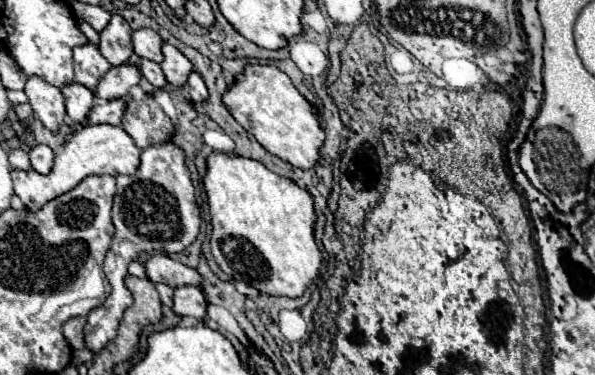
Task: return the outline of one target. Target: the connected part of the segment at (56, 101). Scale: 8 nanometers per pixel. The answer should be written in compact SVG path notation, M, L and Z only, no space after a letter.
M30 76L24 88L28 102L34 110L34 116L52 132L56 132L64 124L66 108L64 108L64 96L60 88L48 84L40 76Z

